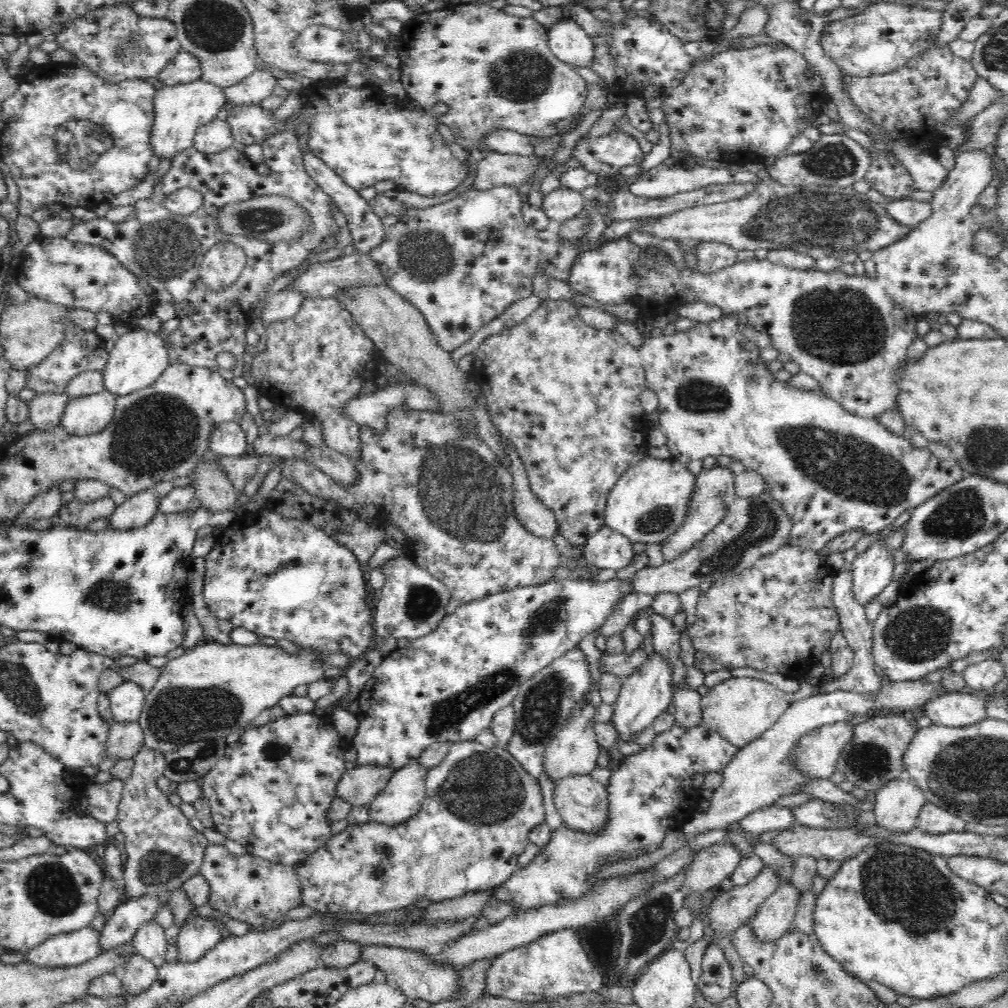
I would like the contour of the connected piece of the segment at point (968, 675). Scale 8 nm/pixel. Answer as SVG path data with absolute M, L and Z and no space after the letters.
M988 658L978 664L971 664L964 670L963 677L970 691L988 693L1005 676L1000 661Z

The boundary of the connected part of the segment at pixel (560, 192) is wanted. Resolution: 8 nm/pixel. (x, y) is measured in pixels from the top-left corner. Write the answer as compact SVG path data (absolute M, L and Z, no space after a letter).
M560 186L544 196L541 208L550 219L562 221L576 216L585 203L586 199L581 191Z

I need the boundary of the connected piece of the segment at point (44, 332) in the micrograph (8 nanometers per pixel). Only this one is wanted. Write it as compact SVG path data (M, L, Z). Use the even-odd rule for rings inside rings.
M30 296L29 301L23 306L23 310L21 308L12 308L5 316L4 327L1 331L1 346L4 359L21 371L24 371L26 366L32 366L32 364L38 364L40 360L44 360L56 348L56 344L62 340L64 327L58 323L56 316L66 314L66 312L82 328L95 330L98 325L93 312L65 309Z

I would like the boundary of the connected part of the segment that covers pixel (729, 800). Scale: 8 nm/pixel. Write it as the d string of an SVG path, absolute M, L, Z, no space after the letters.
M925 676L910 678L910 680L882 680L876 690L870 692L854 692L838 689L827 695L812 694L810 697L791 703L786 712L778 719L772 728L762 733L757 740L745 748L737 750L728 766L724 768L724 782L706 796L701 812L684 822L682 834L684 840L692 840L710 830L728 830L731 824L742 820L747 814L772 805L772 802L782 794L796 794L808 778L796 773L790 763L786 763L786 754L790 753L798 736L806 734L812 728L837 722L850 721L856 716L874 714L892 714L910 717L912 710L925 708L935 698L940 696L942 683L930 682Z

